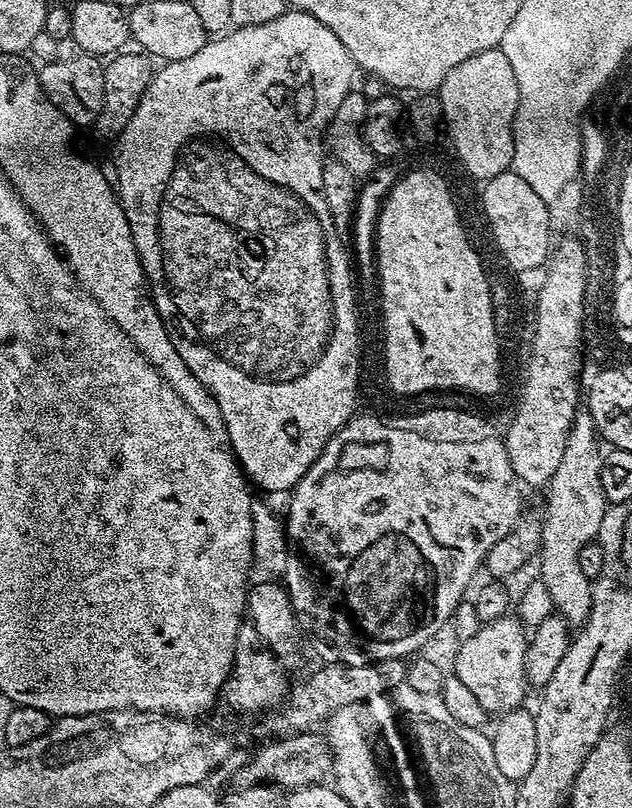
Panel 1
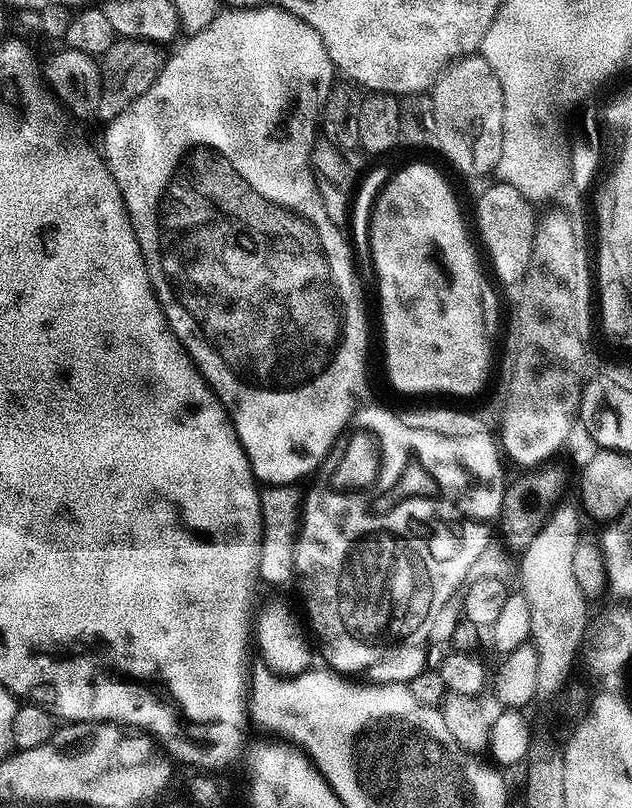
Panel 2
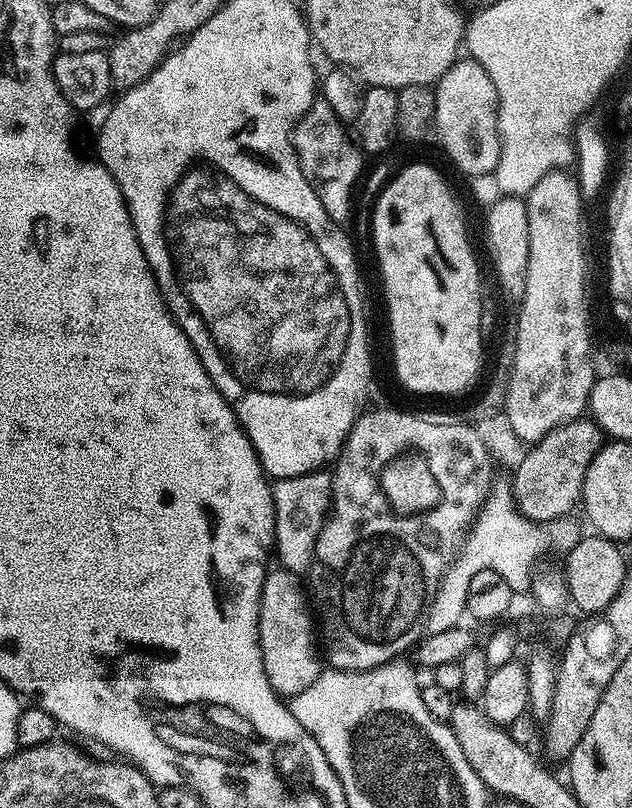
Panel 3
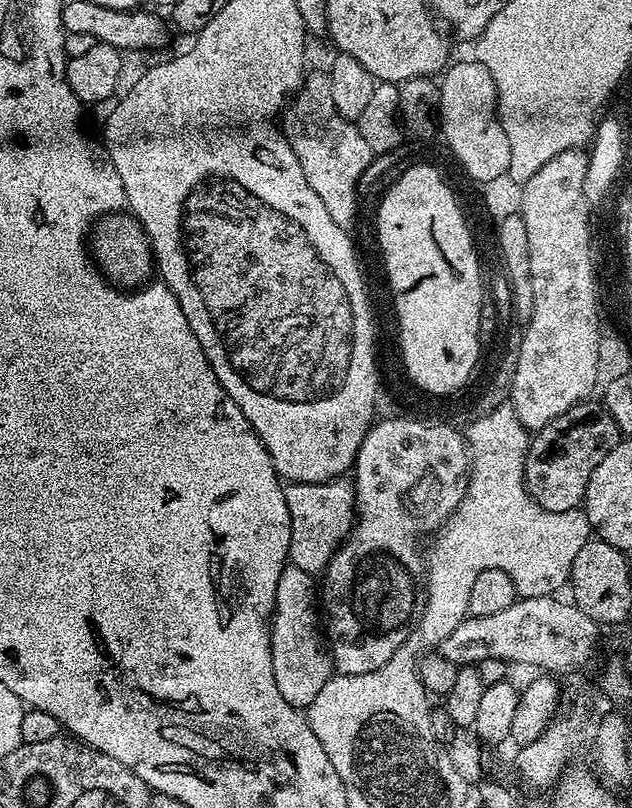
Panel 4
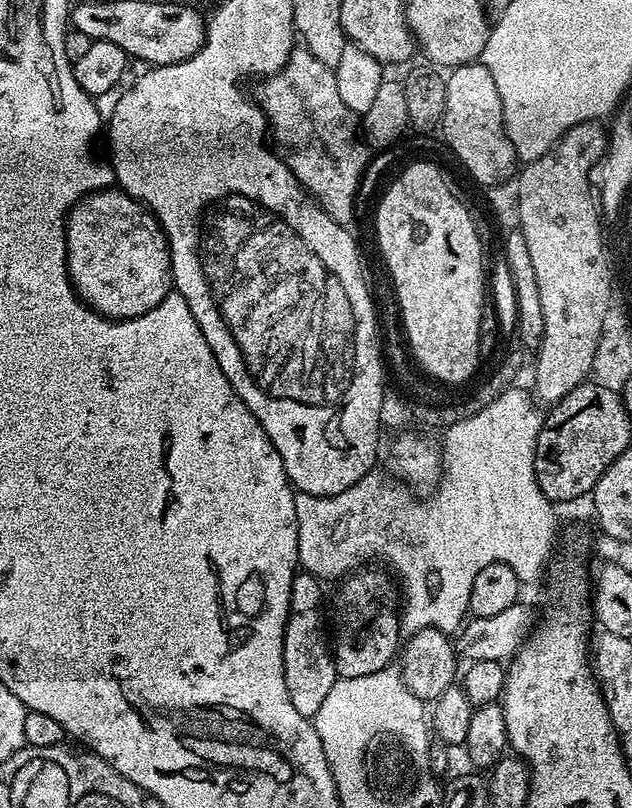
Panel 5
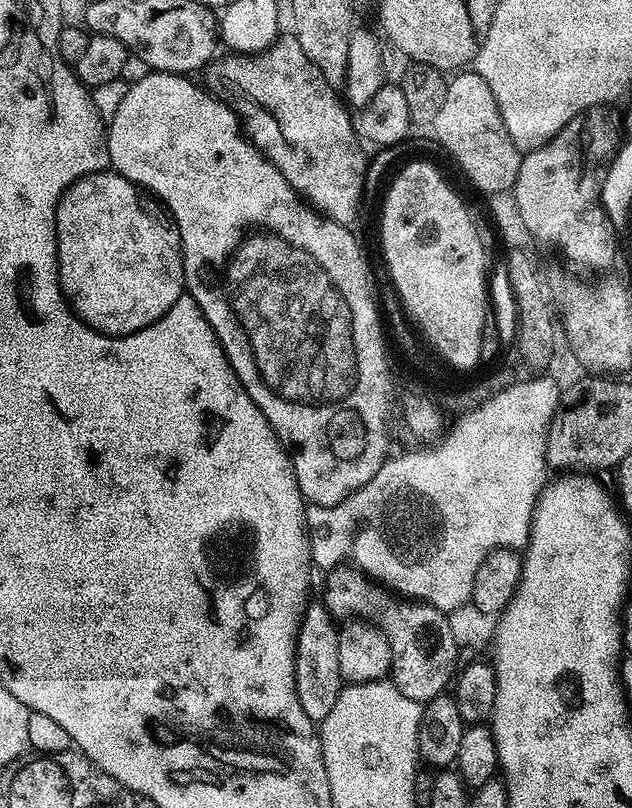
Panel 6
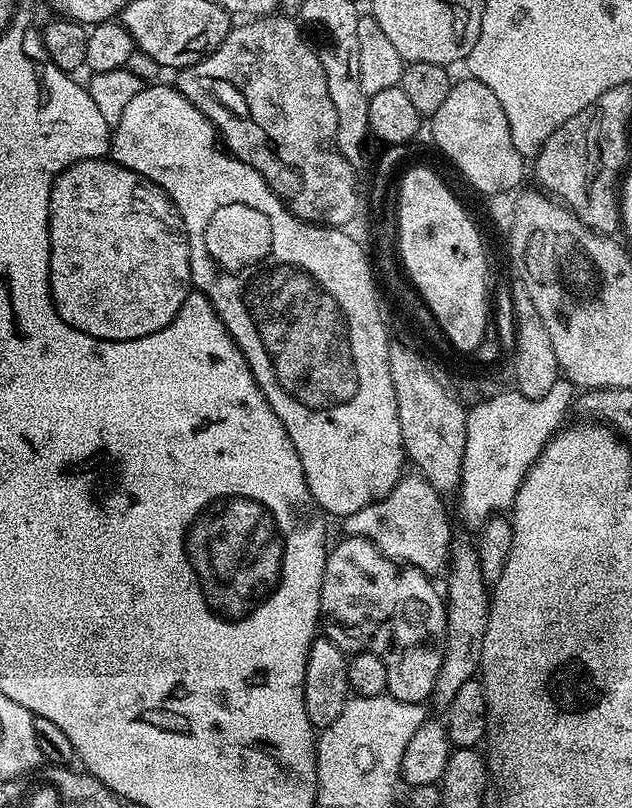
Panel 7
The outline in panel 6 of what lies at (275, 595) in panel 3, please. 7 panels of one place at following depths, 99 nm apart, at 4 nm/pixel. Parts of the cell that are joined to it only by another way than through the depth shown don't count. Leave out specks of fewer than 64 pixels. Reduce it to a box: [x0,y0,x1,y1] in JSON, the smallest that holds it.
[294,602,345,722]

